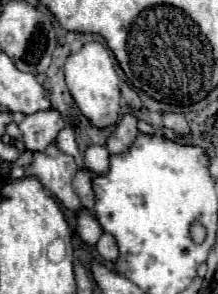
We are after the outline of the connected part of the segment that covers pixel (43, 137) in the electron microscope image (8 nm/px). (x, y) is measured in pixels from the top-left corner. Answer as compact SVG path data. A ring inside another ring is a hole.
M43 110L25 116L25 120L19 124L19 130L23 134L25 148L31 152L41 152L57 138L65 126L67 124L57 110Z

